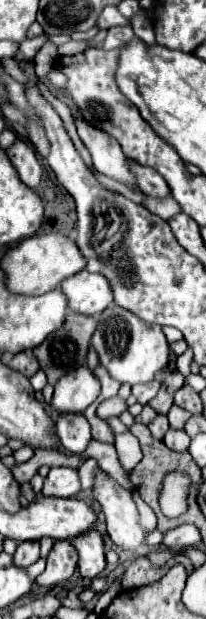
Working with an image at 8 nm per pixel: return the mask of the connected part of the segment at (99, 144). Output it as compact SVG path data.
M74 119L74 123L76 123L80 139L84 141L84 145L88 147L88 151L92 155L94 167L100 173L104 173L124 185L134 185L136 179L128 171L128 163L126 163L126 157L118 145L118 141L112 139L110 135L106 135L104 131L96 129L94 125L90 125L84 119Z

